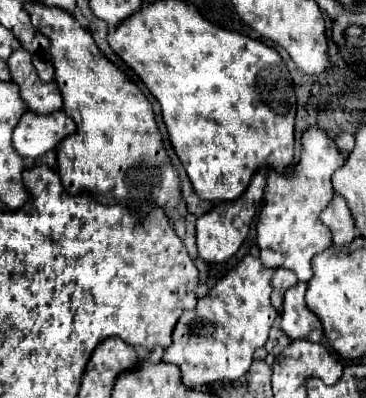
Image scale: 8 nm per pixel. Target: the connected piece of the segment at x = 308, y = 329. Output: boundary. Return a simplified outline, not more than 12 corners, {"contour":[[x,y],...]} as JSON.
{"contour":[[306,282],[284,294],[280,326],[292,340],[322,340],[304,302]]}

